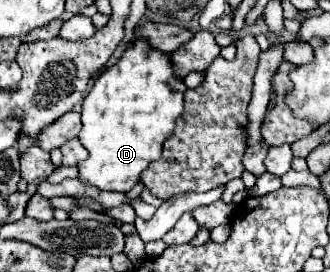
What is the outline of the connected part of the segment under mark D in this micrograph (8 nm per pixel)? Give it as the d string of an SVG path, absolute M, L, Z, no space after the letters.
M137 40L129 44L123 58L109 68L105 74L95 78L93 88L89 90L87 98L83 100L81 108L81 122L83 128L79 132L79 142L87 148L89 158L77 164L79 180L87 186L95 186L99 190L109 192L129 192L137 182L141 172L153 162L161 158L161 148L165 138L175 130L175 120L183 112L183 94L185 84L173 74L171 58L163 52L153 52L145 40Z

